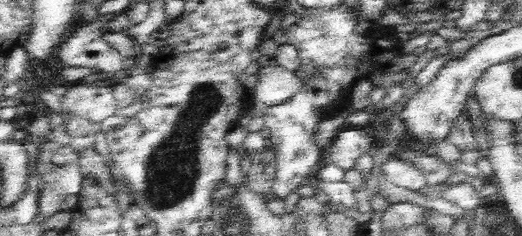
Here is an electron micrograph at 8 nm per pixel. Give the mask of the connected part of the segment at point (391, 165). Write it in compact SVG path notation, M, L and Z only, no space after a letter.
M389 157L387 162L382 163L380 171L391 183L399 187L411 189L411 191L419 191L425 185L428 185L423 172L412 161L405 161L399 157Z

